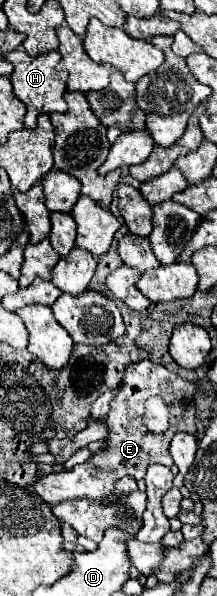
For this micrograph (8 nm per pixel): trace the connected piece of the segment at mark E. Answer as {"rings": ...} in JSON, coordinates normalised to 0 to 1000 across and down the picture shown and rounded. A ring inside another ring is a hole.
{"rings":[[[645,604],[627,611],[599,611],[571,621],[571,634],[553,641],[544,661],[507,674],[507,691],[488,698],[498,728],[479,735],[488,752],[424,762],[415,772],[341,782],[323,792],[184,795],[184,805],[157,815],[166,826],[221,846],[267,846],[267,842],[332,839],[332,836],[452,839],[470,832],[498,832],[525,822],[525,812],[571,799],[654,805],[691,779],[793,782],[793,765],[783,765],[774,748],[802,728],[903,725],[903,681],[857,681],[857,678],[885,678],[894,661],[903,661],[903,648],[885,641],[829,634],[820,628],[765,621],[737,611],[710,611],[691,604]],[[691,664],[737,664],[756,678],[783,685],[783,718],[747,728],[691,725],[664,715],[664,678]]]}

